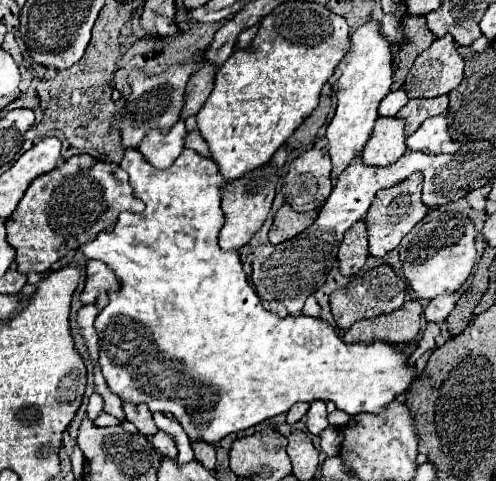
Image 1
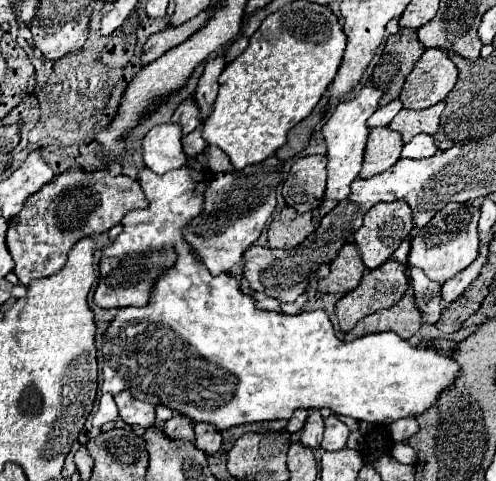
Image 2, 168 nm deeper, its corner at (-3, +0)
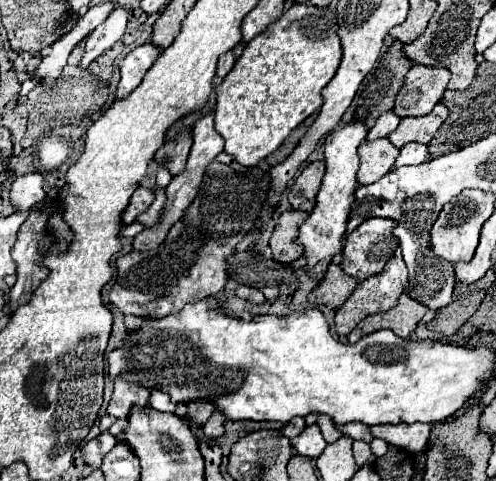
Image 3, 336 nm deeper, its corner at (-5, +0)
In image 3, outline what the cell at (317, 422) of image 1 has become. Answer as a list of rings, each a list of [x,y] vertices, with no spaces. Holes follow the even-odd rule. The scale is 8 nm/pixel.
[[[314,423],[314,425],[308,425],[298,437],[292,439],[292,447],[300,455],[306,455],[306,457],[316,459],[324,451],[326,441],[324,441],[324,437],[320,433],[320,427]]]

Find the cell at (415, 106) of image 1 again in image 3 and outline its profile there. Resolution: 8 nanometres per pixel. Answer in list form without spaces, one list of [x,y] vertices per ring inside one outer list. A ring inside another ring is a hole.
[[[438,103],[428,115],[424,117],[402,117],[400,125],[390,133],[390,141],[400,149],[410,141],[418,141],[428,145],[430,139],[436,135],[440,123],[448,117],[448,109]]]

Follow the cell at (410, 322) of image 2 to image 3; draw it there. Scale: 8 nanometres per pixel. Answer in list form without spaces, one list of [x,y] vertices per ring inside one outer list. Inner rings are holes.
[[[406,293],[400,297],[398,305],[384,311],[384,313],[374,313],[370,317],[366,317],[364,321],[360,321],[356,325],[356,329],[348,335],[348,343],[356,343],[358,339],[362,339],[364,335],[370,335],[378,329],[392,329],[396,335],[400,337],[408,337],[410,333],[416,331],[420,319],[424,317],[428,309],[424,305],[420,305],[418,301],[410,299]]]

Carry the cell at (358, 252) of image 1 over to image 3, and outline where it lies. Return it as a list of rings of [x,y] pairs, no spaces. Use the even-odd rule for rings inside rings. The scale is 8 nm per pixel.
[[[330,263],[324,279],[308,295],[308,301],[314,305],[328,305],[338,309],[352,295],[356,285],[358,285],[358,279],[352,279],[350,275],[346,275],[340,265]]]

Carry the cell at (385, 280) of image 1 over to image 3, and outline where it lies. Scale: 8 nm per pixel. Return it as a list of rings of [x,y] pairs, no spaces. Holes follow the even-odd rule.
[[[392,257],[386,261],[386,267],[382,273],[364,279],[358,283],[358,287],[354,289],[354,293],[346,299],[344,307],[336,311],[336,333],[338,335],[348,335],[364,317],[372,315],[372,313],[380,313],[386,309],[392,309],[398,303],[398,297],[404,293],[408,285],[408,271],[406,271],[406,263],[398,257]]]

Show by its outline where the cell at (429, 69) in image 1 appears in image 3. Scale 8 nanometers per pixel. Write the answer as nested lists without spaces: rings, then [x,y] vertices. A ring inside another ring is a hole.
[[[412,65],[400,93],[396,95],[394,113],[398,117],[426,115],[436,103],[440,103],[448,81],[450,71],[446,71],[446,67]]]

